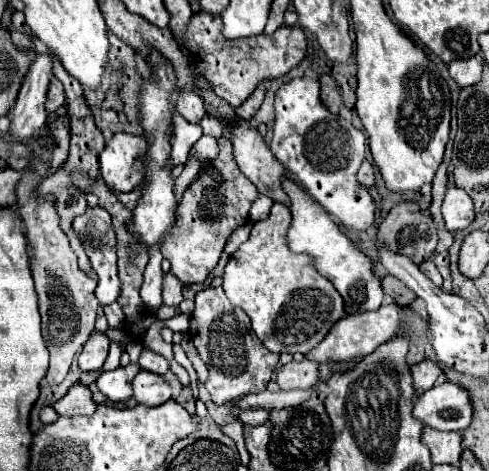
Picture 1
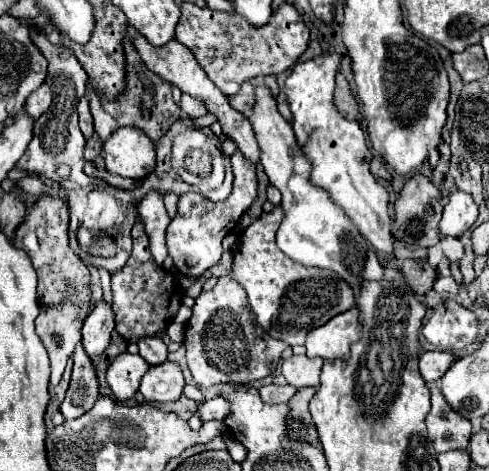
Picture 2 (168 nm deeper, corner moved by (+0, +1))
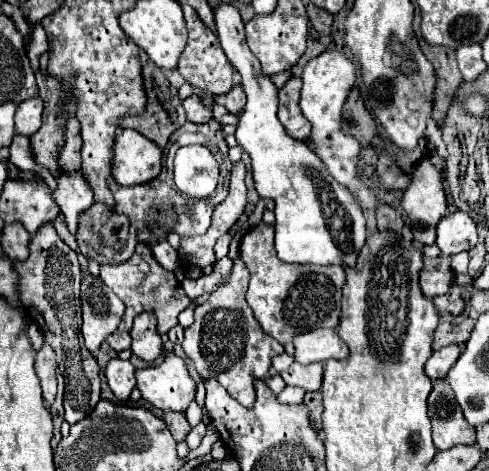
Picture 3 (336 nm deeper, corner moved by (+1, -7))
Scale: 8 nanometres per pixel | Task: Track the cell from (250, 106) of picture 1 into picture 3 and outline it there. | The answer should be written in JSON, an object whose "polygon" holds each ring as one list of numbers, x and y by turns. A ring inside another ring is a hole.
{"polygon":[[236,84,230,92,226,92,226,94,222,94,222,96,214,96,214,102,220,104,220,106,224,106,228,112,232,112,232,114,238,116,238,114,242,112,244,104,246,104,246,96,244,96,242,86]]}

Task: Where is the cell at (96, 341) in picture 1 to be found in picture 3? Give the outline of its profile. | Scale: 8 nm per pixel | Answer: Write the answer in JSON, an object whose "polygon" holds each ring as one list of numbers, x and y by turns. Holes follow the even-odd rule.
{"polygon":[[82,274,80,286,80,302,82,302,82,336,84,344,90,352,94,352,106,336,110,336,124,314,122,300,96,276]]}

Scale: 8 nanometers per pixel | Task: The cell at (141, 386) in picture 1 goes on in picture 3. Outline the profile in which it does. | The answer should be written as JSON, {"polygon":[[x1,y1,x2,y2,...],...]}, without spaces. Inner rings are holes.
{"polygon":[[172,350,166,352,162,364,136,370,142,398,160,410,184,412,196,394,196,382,188,374,186,362]]}

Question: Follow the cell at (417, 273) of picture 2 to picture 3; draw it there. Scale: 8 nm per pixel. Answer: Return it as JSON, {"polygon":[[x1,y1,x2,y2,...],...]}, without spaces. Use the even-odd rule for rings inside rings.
{"polygon":[[448,256,424,258,424,270,420,272,420,288,426,298,446,294,454,282,454,272]]}

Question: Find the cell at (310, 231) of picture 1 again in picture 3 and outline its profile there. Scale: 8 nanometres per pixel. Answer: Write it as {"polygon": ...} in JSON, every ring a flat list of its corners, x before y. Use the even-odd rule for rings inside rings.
{"polygon":[[220,4,216,8,214,16,216,16,216,34,220,38,222,50,224,50,226,58,230,60,230,64,234,66,234,70,238,72,240,84,242,84,246,98,248,98,244,112,240,114,240,122,236,126,236,140,250,154,254,188,256,188,258,196,272,200,276,206,278,258,284,262,290,262,290,264,308,264,310,262,310,264,348,264,348,266,354,266,358,252,366,240,366,220,364,220,364,214,360,210,360,204,354,200,354,196,350,196,350,192,346,192,346,188,342,188,342,184,338,184,330,176,330,172,326,172,322,160,318,160,316,152,308,144,294,140,292,136,288,136,284,132,284,126,280,124,280,120,276,116,278,88,272,84,270,78,266,78,260,62,250,52,250,48,246,44,244,24,240,18,240,12,230,4]]}

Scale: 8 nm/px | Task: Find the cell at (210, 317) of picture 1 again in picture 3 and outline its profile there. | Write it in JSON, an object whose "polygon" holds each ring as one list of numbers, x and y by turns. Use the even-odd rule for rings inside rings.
{"polygon":[[236,258,230,282,210,294,204,304,196,306,194,324,184,330,182,342,182,348,192,358,198,374,204,380,216,378,244,408,252,408,254,404,254,380,266,378,272,356,284,352,280,342,262,332,260,324,252,316,252,308,246,304,244,296,248,278,250,274,246,264,242,264,242,258]]}

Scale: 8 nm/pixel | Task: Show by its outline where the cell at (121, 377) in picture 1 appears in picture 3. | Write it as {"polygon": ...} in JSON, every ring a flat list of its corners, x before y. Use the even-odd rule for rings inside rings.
{"polygon":[[114,358,108,362,106,366,106,380,108,380,108,386,110,390,114,392,114,396,120,400,120,402,126,402,130,398,130,392,132,388,136,386,136,376,134,376,134,366,130,360,120,360,120,358]]}

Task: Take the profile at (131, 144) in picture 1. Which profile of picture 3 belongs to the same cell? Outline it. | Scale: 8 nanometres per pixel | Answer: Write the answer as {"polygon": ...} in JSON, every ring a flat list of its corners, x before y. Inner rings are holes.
{"polygon":[[126,128,114,144,114,180,120,186,136,186,154,180,162,170,162,148,146,136]]}

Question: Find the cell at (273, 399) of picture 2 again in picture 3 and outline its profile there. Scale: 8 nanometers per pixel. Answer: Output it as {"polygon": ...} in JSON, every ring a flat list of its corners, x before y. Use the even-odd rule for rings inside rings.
{"polygon":[[286,386,286,388,278,394,278,400,284,402,284,404,298,404,298,402,302,402,304,394,306,394,306,390,302,390,302,388]]}

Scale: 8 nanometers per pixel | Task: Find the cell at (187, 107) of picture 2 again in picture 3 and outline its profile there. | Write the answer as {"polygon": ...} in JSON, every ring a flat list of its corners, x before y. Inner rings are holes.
{"polygon":[[196,94,184,100,184,108,186,108,188,120,194,124,206,124,212,120,212,108,206,108]]}

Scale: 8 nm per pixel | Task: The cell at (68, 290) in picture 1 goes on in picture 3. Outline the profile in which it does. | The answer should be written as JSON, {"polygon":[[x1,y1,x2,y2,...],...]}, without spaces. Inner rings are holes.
{"polygon":[[44,344,40,352,36,352,36,374,42,384,42,396,44,404,50,408,56,396,56,354,50,348,50,344]]}

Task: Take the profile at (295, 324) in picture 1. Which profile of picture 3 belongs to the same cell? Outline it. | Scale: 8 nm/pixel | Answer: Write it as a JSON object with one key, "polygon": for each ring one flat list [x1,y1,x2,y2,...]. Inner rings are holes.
{"polygon":[[254,226,240,244,240,258,250,270,250,286,246,300,254,310,254,318,262,330,280,344,292,342,294,336,314,328,336,328,340,322,342,284,346,282,342,266,314,266,314,264,286,264,276,256,274,226]]}

